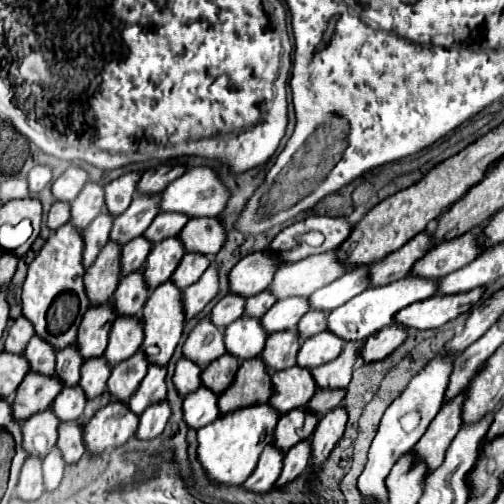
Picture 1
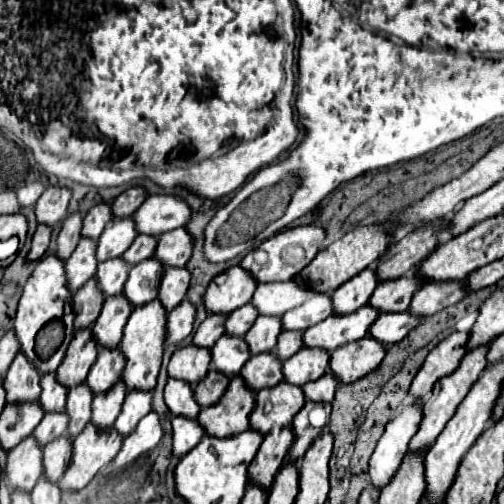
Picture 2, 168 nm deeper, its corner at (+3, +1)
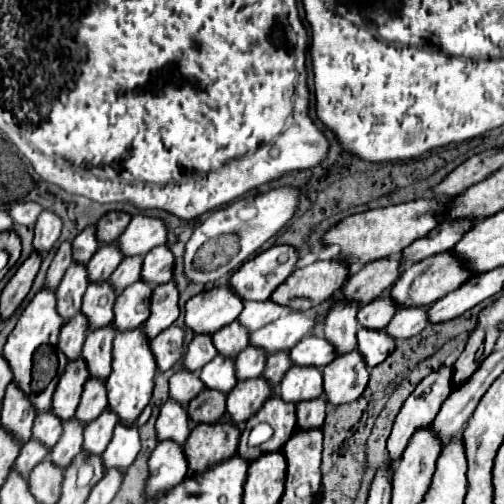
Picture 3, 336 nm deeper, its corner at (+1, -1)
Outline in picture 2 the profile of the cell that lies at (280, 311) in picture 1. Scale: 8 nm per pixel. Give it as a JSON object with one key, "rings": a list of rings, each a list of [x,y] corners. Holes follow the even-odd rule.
{"rings":[[[258,317],[250,331],[246,333],[244,341],[248,343],[248,349],[252,355],[256,353],[270,353],[276,347],[276,339],[282,333],[280,317]]]}

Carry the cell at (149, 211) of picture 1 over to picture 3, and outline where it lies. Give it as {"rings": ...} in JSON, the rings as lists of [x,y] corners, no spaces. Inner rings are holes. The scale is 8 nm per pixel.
{"rings":[[[114,241],[114,243],[102,243],[98,247],[98,251],[88,261],[88,277],[90,277],[90,281],[100,283],[100,281],[106,281],[112,275],[112,271],[124,259],[122,251],[118,251],[118,249],[120,249],[118,241]]]}

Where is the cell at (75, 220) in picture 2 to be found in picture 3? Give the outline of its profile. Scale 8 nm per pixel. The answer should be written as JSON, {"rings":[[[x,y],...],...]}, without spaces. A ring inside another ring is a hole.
{"rings":[[[64,241],[64,243],[58,247],[58,251],[56,251],[54,259],[52,259],[52,265],[50,265],[50,269],[48,269],[48,277],[46,277],[46,285],[48,285],[48,287],[56,289],[58,283],[60,283],[60,279],[62,279],[62,275],[64,275],[66,269],[72,265],[74,259],[72,259],[70,251],[72,251],[72,243],[70,243],[70,241]]]}

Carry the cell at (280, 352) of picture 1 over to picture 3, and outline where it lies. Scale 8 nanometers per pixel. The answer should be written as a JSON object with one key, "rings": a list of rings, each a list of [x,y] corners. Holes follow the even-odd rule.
{"rings":[[[256,377],[256,379],[244,379],[238,381],[238,385],[228,393],[226,401],[226,413],[234,423],[244,423],[248,421],[262,405],[266,399],[274,395],[272,383],[266,377]]]}

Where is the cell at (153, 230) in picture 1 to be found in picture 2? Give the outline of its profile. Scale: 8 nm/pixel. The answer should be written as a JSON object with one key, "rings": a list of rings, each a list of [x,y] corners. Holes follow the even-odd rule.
{"rings":[[[138,235],[134,239],[134,243],[130,245],[130,249],[124,253],[124,261],[128,265],[138,265],[140,261],[148,259],[154,255],[154,249],[156,249],[156,237],[146,237],[146,235]]]}

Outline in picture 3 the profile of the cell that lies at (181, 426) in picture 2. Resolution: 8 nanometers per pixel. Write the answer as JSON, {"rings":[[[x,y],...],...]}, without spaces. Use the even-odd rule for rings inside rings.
{"rings":[[[172,439],[158,443],[148,459],[150,479],[146,487],[148,499],[164,495],[174,483],[180,483],[188,473],[188,459],[184,453],[184,445],[174,443]]]}

